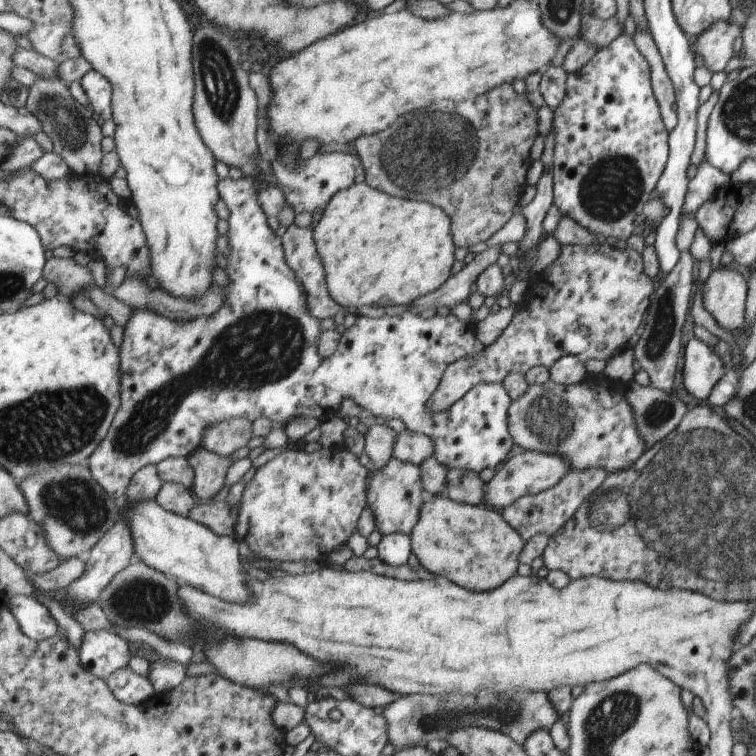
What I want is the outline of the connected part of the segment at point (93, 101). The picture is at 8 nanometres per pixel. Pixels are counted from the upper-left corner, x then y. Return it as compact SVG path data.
M91 70L89 74L85 74L81 78L79 84L85 90L90 106L93 106L97 117L103 119L104 122L111 120L113 118L113 110L111 110L113 86L111 86L111 82L103 74Z

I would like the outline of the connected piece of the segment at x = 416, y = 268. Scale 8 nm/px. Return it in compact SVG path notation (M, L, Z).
M367 183L342 189L323 206L322 214L311 228L312 240L323 266L329 298L340 307L386 307L407 305L437 290L453 264L451 220L440 207L426 201L403 199L374 190Z

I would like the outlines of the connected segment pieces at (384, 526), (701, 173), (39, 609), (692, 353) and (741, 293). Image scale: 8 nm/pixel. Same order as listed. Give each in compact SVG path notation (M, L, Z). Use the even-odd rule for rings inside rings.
M393 457L389 458L387 464L381 470L371 472L371 476L366 478L365 490L368 491L368 504L372 512L375 530L381 534L381 537L397 532L408 536L417 523L417 518L423 507L425 497L423 493L423 481L420 479L418 466L409 462L396 460Z
M702 158L691 180L688 180L686 194L680 216L695 219L697 208L709 196L719 196L731 185L730 177Z
M28 595L13 596L9 604L13 615L20 623L21 630L32 640L42 642L59 633L51 610L37 598Z
M690 337L683 348L683 387L691 397L705 400L710 396L716 383L727 372L728 367L717 353L701 340Z
M714 270L702 286L701 301L717 326L733 331L743 322L743 304L745 304L745 280L739 272Z

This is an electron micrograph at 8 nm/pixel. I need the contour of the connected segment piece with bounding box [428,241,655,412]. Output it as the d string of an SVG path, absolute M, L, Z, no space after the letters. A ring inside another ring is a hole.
M608 241L589 246L561 245L559 256L538 273L537 284L526 290L520 304L522 307L513 314L503 332L477 356L459 358L447 367L443 380L428 402L429 410L447 410L453 402L464 397L473 386L481 382L502 383L509 374L519 373L524 376L535 366L548 369L566 355L578 357L583 362L589 359L607 361L617 354L621 346L627 344L627 340L637 330L639 322L643 320L643 312L650 306L649 294L654 289L655 283L644 274L640 254L631 247L617 250Z

